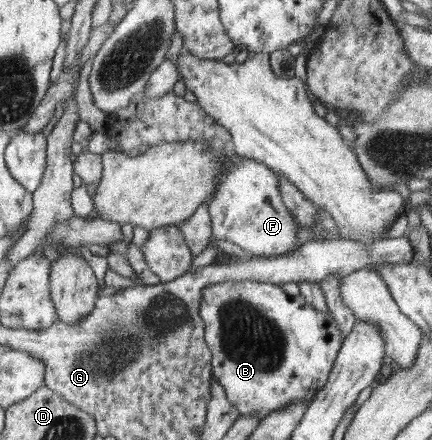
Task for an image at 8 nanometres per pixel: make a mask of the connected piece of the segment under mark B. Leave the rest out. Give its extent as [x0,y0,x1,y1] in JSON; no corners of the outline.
[200,280,344,419]

